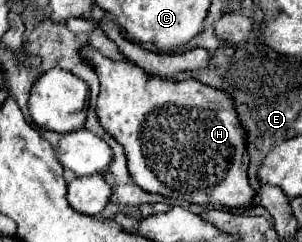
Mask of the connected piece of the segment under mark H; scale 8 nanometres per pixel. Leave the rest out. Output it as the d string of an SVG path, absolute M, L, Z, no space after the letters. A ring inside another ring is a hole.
M99 22L97 28L101 28L119 46L125 58L135 62L109 60L93 46L85 46L81 50L101 80L101 92L97 98L99 122L125 148L129 174L135 184L145 192L199 206L251 206L253 188L247 178L247 140L233 106L233 98L223 90L205 86L193 78L167 82L177 80L177 74L209 66L211 52L195 48L179 56L161 56L123 38L113 22Z

